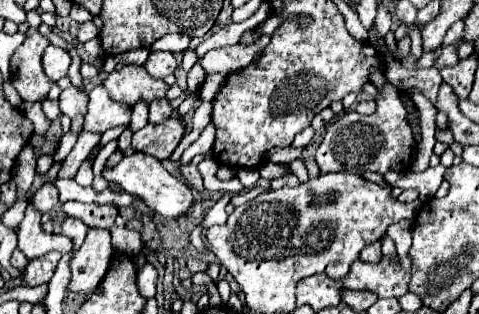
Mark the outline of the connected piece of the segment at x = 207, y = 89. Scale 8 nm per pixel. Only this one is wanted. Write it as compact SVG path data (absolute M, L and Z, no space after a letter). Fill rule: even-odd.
M214 74L214 76L206 76L204 84L202 84L202 90L200 90L200 100L214 100L216 92L220 90L220 84L224 84L224 78L222 74Z

